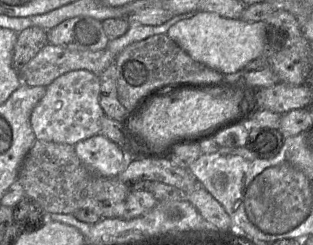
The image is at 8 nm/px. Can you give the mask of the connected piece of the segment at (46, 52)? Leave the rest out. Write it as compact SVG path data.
M47 43L21 69L21 83L47 87L59 76L74 70L87 70L100 75L116 56L108 49L99 51L71 50Z

